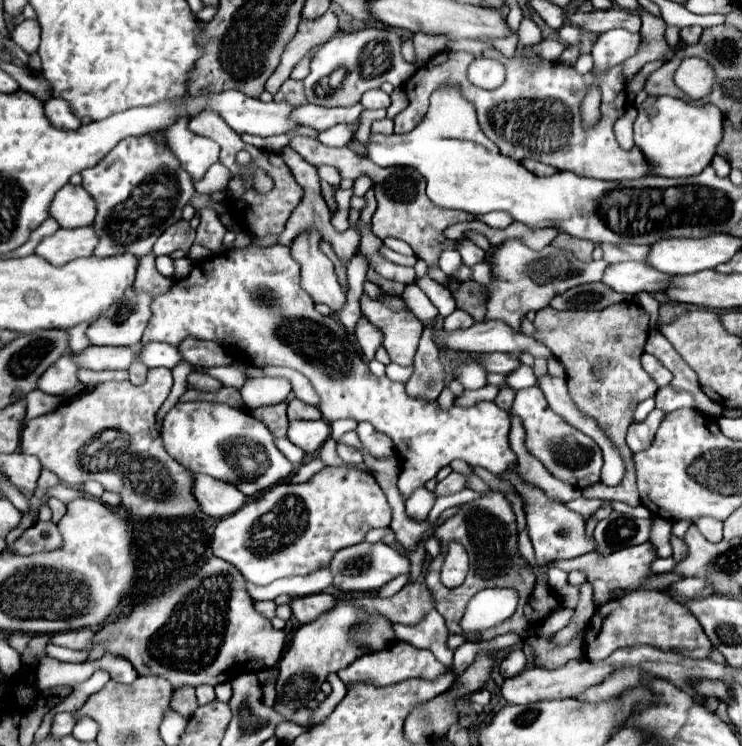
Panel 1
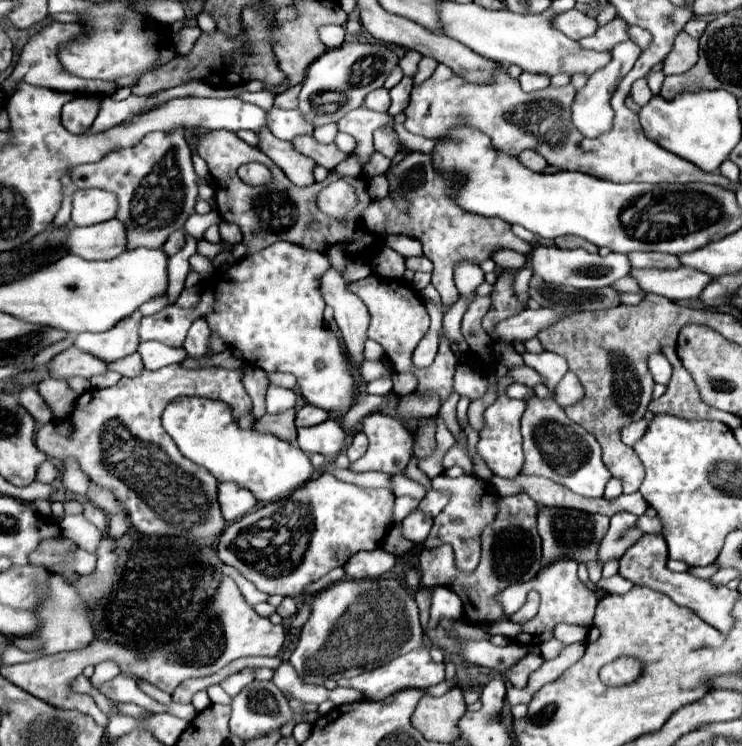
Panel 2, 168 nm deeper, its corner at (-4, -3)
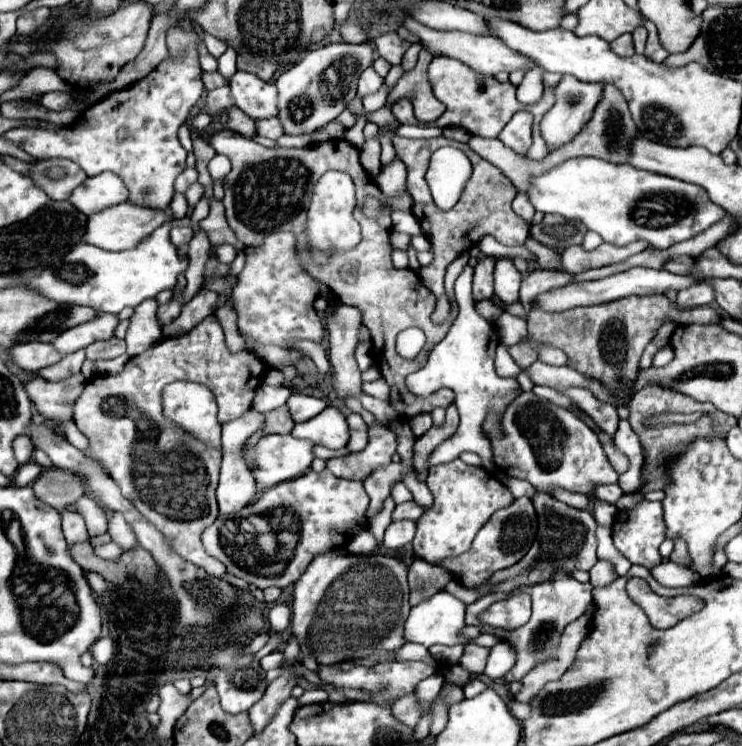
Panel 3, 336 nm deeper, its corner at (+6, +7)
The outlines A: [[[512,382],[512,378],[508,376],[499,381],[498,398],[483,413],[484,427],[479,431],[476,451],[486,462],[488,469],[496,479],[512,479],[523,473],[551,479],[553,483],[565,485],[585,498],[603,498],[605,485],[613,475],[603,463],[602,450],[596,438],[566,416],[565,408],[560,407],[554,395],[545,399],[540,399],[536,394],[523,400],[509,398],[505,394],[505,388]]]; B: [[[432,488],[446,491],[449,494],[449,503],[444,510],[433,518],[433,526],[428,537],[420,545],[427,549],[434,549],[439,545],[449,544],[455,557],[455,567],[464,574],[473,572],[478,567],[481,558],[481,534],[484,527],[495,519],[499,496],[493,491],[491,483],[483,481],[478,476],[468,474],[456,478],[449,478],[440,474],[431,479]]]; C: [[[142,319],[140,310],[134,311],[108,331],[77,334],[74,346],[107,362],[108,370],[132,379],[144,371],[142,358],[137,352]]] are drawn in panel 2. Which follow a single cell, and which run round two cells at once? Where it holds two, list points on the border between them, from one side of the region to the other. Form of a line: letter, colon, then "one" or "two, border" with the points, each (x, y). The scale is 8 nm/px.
A: two, border (523, 400), (524, 409), (520, 417), (520, 434), (524, 462), (521, 466), (521, 472)
B: one
C: two, border (136, 352), (134, 351), (124, 358), (117, 358), (108, 363)

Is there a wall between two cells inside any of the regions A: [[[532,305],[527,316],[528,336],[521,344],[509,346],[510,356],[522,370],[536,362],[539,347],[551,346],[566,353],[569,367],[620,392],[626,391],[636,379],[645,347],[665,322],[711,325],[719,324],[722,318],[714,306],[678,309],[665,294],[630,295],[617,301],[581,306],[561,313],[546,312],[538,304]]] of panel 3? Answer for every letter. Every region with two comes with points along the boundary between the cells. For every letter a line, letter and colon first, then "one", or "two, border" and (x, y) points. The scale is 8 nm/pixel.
A: one

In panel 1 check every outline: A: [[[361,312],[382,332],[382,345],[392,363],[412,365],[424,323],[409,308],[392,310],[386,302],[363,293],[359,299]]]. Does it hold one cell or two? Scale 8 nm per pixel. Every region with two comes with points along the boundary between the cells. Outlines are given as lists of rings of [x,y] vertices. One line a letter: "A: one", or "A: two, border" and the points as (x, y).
A: one

